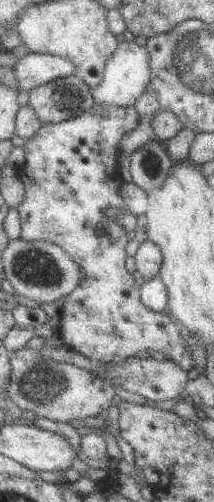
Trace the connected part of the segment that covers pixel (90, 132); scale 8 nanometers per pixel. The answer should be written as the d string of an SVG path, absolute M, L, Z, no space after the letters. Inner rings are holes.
M94 102L92 107L79 117L55 124L42 124L41 127L39 127L39 131L37 131L37 135L25 145L26 162L23 169L18 170L19 177L23 179L27 191L25 201L23 201L17 209L21 218L21 237L25 241L50 241L51 243L60 246L60 249L63 249L70 256L72 261L75 261L76 265L83 270L84 281L80 283L75 291L58 304L59 314L57 320L59 321L59 334L63 343L67 344L69 349L74 353L84 355L92 362L97 360L99 363L105 364L108 362L117 363L118 361L123 361L126 357L135 355L137 351L147 351L159 358L170 359L175 365L178 365L181 369L184 369L187 372L194 368L194 362L187 347L185 347L185 339L187 337L185 331L167 312L162 313L151 311L147 306L144 306L143 303L141 303L139 297L140 285L133 280L133 276L131 276L131 273L127 272L124 265L125 258L128 257L124 251L125 244L128 241L125 228L123 228L113 216L107 217L107 215L103 213L103 209L109 209L109 207L111 207L111 209L117 209L117 213L123 213L126 211L126 206L123 205L123 199L121 199L121 195L119 195L119 187L123 182L120 178L118 167L116 166L118 162L117 143L121 141L121 137L123 137L127 131L135 129L137 121L139 121L139 116L137 116L137 111L135 111L133 106L121 107L115 104L98 104L97 102Z

